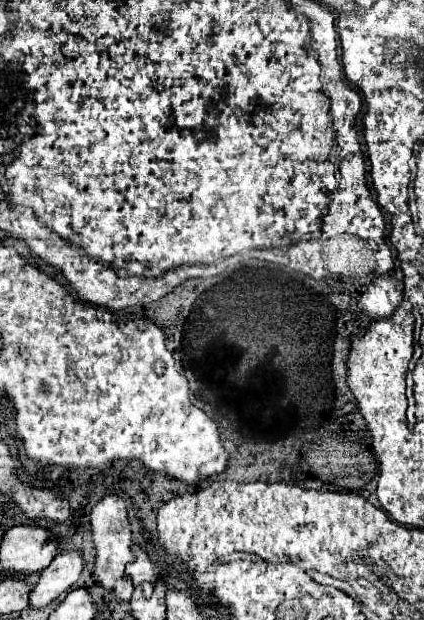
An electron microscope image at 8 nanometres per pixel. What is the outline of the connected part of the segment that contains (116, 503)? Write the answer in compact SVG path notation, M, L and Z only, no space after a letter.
M114 494L104 496L90 512L90 528L92 528L92 542L94 542L94 548L96 548L94 576L100 578L100 586L106 592L112 592L118 598L118 602L126 604L132 596L132 584L124 578L124 566L128 562L136 560L136 558L130 550L132 540L130 540L130 524L128 524L128 518L126 518L124 500L114 496Z

